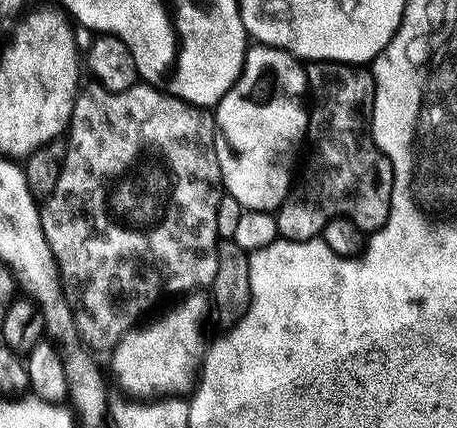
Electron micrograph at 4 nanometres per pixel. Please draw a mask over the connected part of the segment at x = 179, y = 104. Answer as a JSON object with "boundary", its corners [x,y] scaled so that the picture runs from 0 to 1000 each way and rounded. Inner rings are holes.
{"boundary":[[[311,189],[271,213],[232,213],[214,199],[197,201],[184,201],[164,227],[151,304],[142,315],[147,355],[129,395],[125,432],[116,451],[92,467],[85,505],[90,535],[98,535],[98,563],[107,568],[120,617],[129,621],[138,685],[155,715],[155,729],[164,734],[164,771],[171,773],[184,813],[208,825],[241,825],[278,773],[315,743],[311,736],[346,703],[354,680],[365,689],[400,694],[411,685],[435,685],[460,673],[466,647],[475,647],[475,582],[481,565],[475,544],[475,470],[484,470],[492,439],[470,346],[470,273],[460,257],[422,250],[394,231],[376,231],[363,213]]]}

